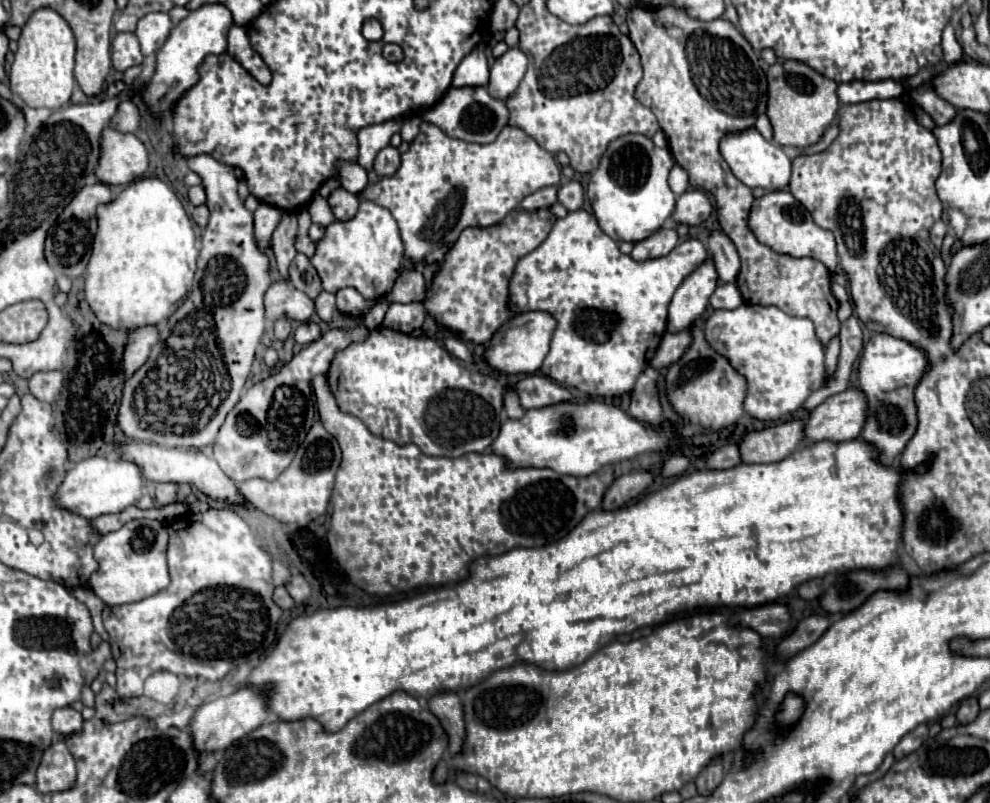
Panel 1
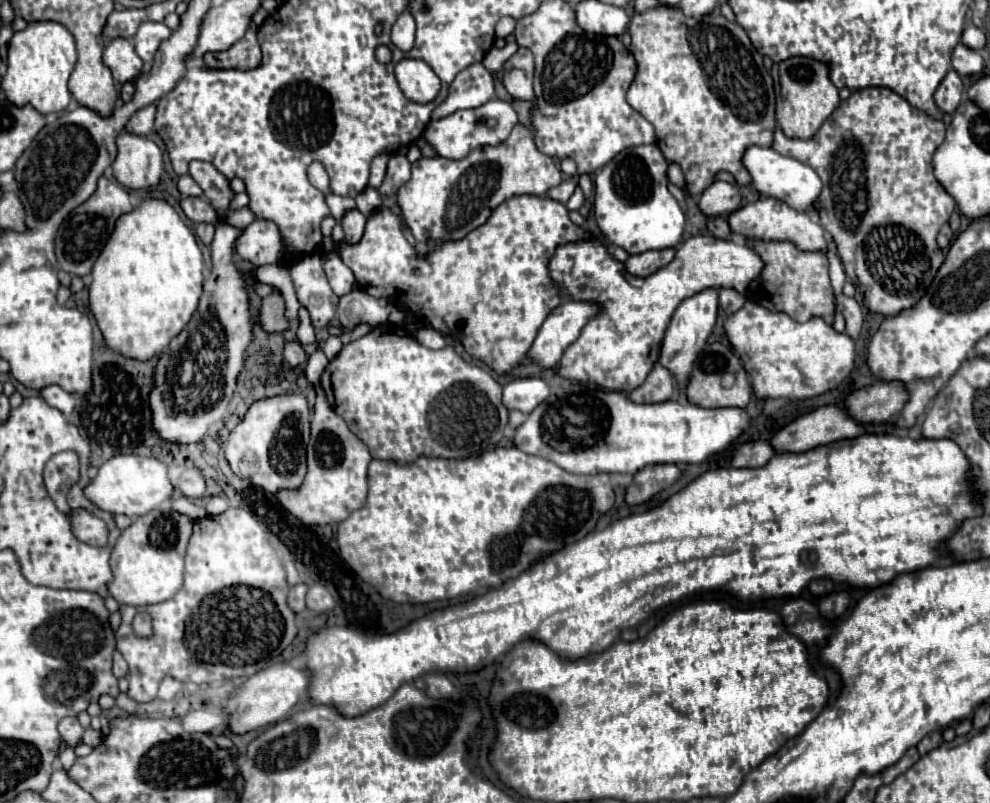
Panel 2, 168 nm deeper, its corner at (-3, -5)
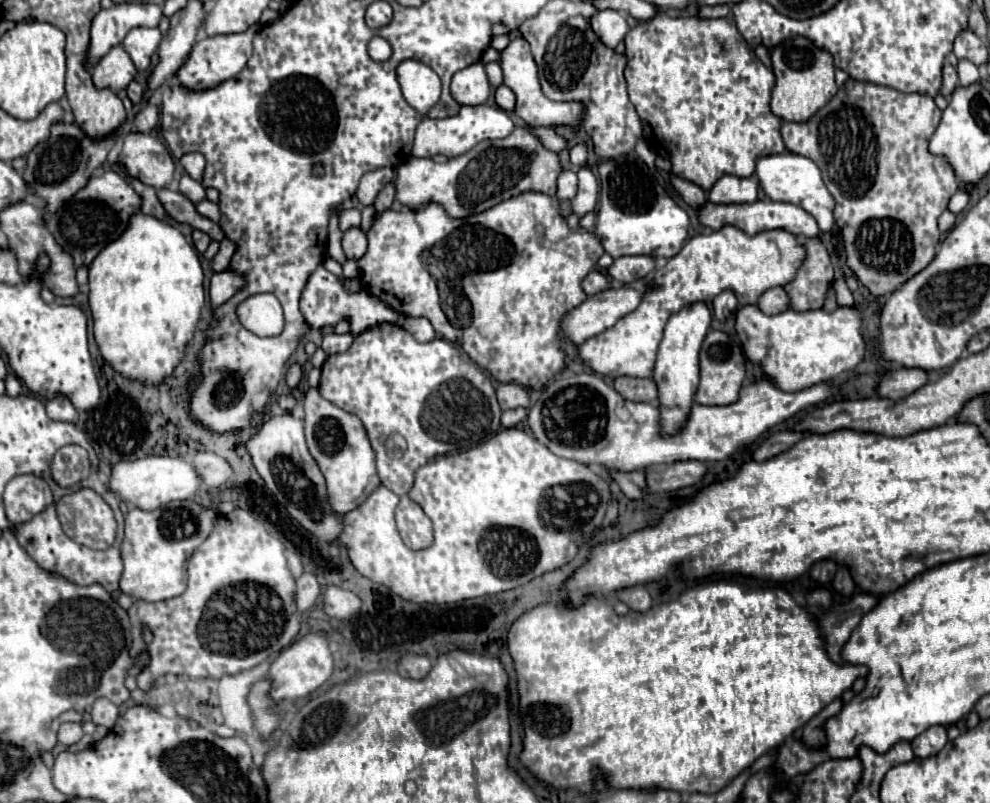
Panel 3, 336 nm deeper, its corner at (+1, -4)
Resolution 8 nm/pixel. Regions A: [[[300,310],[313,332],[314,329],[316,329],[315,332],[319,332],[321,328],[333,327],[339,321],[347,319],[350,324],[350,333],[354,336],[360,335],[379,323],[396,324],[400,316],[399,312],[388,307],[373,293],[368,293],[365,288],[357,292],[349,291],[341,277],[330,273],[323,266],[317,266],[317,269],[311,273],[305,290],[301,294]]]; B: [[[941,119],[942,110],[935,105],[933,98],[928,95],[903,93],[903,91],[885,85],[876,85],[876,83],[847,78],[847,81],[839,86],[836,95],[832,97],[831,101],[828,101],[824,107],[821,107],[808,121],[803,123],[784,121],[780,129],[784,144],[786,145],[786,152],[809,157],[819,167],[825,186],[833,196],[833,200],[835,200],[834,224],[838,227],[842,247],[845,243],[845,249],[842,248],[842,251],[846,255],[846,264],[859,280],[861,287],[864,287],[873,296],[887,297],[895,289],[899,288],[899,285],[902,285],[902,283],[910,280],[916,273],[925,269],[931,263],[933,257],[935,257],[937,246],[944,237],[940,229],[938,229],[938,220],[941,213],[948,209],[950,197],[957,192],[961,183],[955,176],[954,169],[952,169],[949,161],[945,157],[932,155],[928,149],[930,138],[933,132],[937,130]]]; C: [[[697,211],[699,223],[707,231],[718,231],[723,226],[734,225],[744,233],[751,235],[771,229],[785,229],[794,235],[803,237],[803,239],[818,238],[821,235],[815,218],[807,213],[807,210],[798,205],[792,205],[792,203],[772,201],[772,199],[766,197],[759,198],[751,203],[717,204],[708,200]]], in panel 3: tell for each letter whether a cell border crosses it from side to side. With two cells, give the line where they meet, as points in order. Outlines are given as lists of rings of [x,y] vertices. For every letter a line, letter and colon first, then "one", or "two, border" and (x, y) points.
A: one
B: one
C: one

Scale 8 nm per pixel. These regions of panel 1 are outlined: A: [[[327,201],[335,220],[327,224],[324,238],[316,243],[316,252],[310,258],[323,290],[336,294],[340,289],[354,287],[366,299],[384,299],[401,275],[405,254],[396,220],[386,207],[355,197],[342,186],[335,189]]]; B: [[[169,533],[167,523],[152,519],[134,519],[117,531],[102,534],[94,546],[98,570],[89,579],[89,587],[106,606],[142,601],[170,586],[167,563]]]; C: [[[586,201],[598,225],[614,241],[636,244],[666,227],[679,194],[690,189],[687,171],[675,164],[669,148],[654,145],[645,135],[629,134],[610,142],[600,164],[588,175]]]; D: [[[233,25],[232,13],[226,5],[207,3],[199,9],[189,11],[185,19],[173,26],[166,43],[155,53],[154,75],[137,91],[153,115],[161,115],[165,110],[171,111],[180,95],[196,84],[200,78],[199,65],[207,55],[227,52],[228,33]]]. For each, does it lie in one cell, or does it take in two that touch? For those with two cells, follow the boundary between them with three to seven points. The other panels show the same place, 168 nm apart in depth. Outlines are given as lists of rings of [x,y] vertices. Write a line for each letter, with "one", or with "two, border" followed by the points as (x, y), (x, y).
A: two, border (362, 199), (359, 202), (358, 210), (352, 218), (348, 220), (335, 220)
B: one
C: two, border (675, 164), (669, 171), (668, 185), (677, 195)
D: one

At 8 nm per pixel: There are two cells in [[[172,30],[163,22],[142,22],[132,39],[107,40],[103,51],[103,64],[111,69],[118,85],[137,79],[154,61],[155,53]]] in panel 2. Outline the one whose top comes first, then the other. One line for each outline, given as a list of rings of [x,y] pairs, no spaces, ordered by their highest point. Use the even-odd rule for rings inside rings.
[[[142,22],[131,39],[135,52],[143,60],[145,66],[154,61],[155,53],[164,40],[171,36],[172,30],[163,22]]]
[[[128,38],[107,40],[102,59],[103,64],[111,69],[113,79],[118,85],[135,81],[146,68],[143,60],[135,52],[131,39]]]

